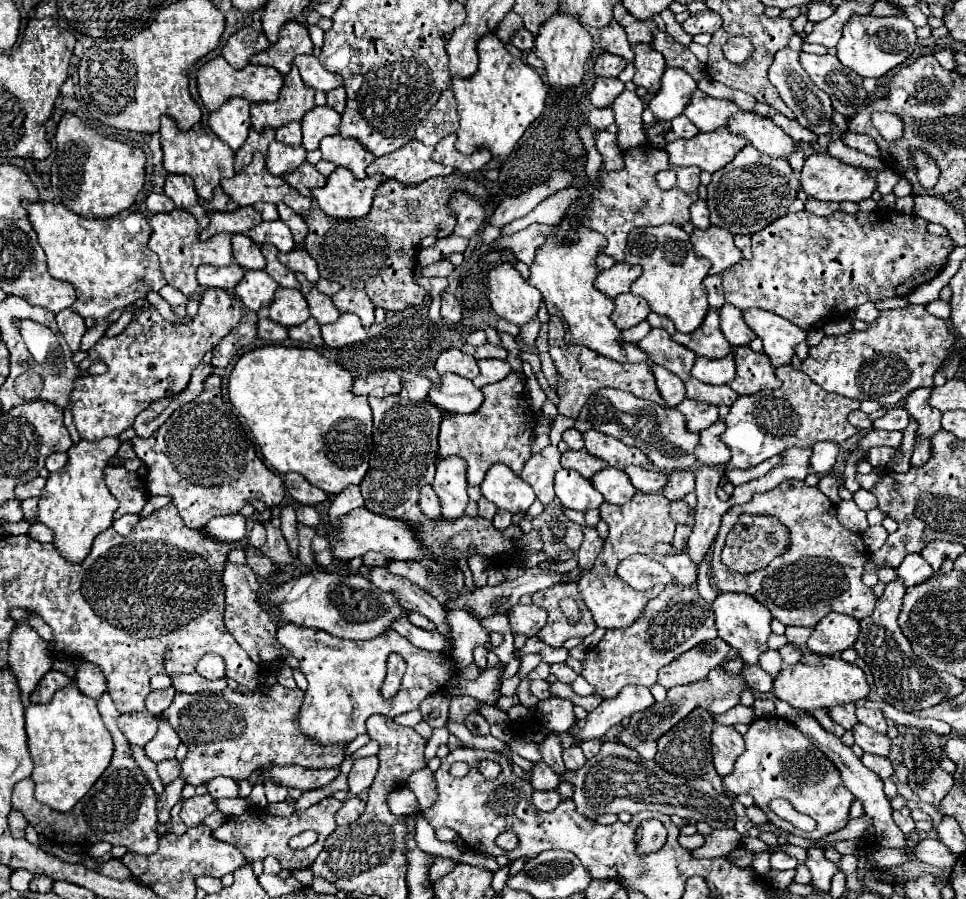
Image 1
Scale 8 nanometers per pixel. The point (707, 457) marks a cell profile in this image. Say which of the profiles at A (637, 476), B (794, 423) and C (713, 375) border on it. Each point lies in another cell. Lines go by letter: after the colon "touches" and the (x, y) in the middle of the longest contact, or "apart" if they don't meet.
A: apart
B: touches (725, 442)
C: apart

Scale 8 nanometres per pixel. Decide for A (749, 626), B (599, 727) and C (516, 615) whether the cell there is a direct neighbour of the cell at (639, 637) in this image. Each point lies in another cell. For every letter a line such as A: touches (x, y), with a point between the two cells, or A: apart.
A: touches (713, 619)
B: touches (626, 685)
C: apart

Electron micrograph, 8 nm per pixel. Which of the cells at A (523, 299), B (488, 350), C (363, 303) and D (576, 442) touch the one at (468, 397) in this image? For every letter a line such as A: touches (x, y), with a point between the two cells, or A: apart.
A: apart
B: apart
C: apart
D: apart

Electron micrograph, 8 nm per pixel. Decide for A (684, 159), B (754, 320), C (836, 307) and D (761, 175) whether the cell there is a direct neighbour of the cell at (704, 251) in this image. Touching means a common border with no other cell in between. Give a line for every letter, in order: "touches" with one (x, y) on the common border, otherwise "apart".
A: apart
B: apart
C: touches (731, 265)
D: touches (723, 227)

